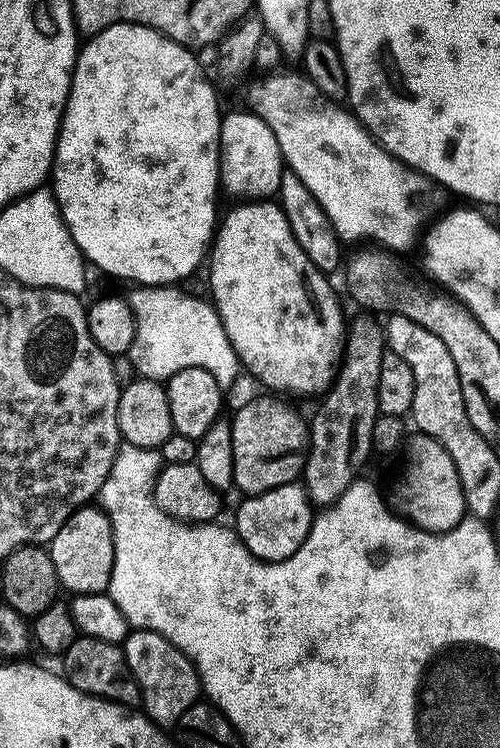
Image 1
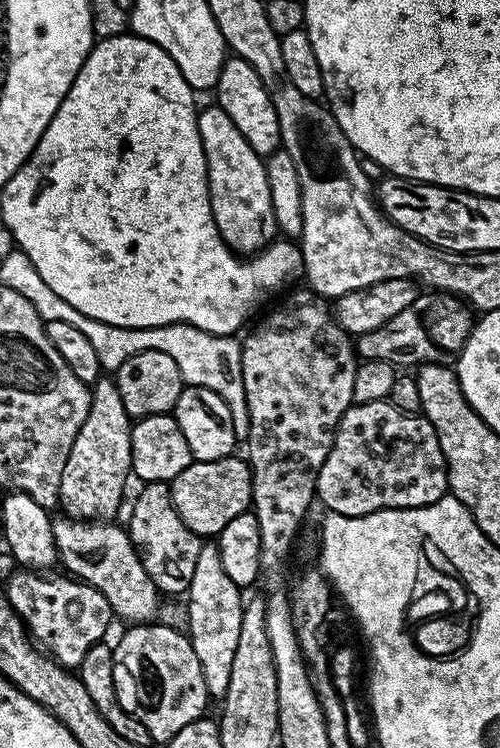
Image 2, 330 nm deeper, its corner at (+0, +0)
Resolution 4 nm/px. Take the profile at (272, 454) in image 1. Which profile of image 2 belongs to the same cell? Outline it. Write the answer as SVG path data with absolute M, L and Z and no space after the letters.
M233 454L218 458L214 462L197 460L182 474L170 481L172 501L188 529L201 538L219 537L224 529L238 514L249 511L252 506L252 467L247 459Z

